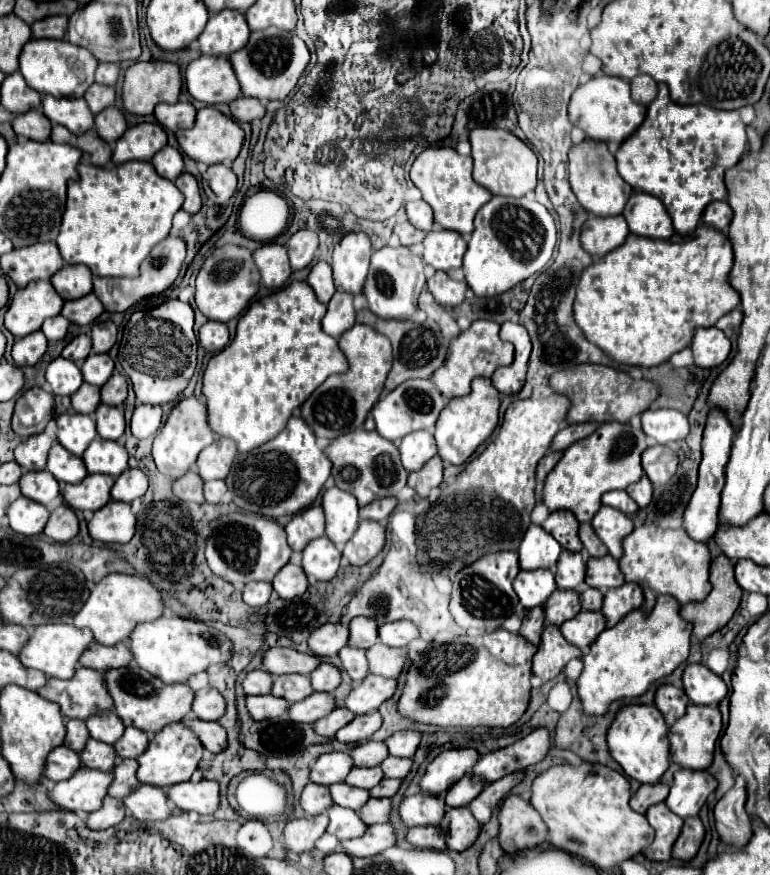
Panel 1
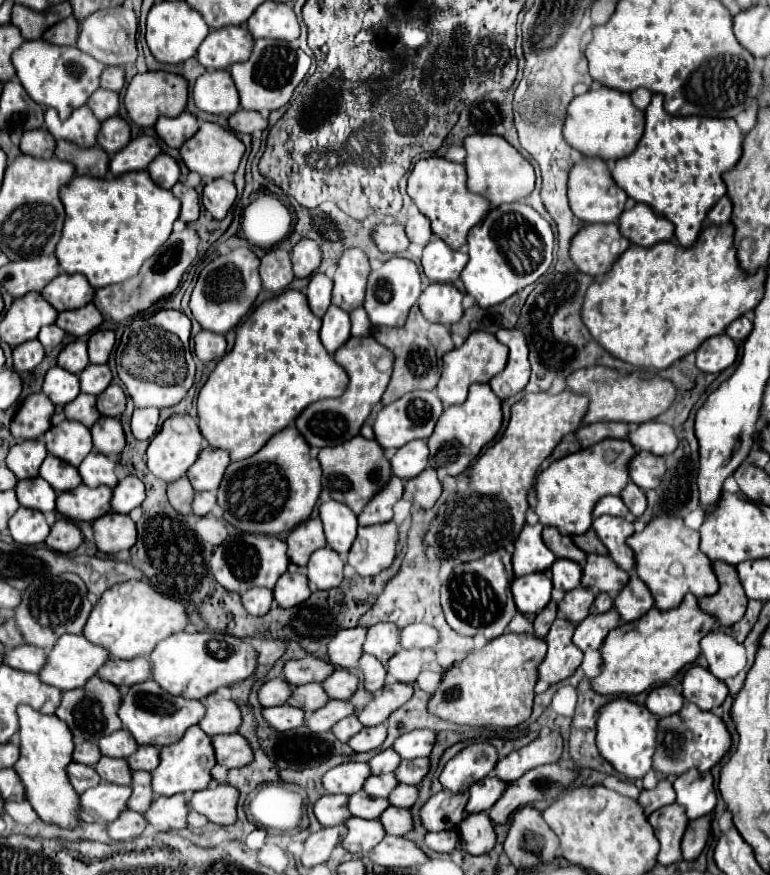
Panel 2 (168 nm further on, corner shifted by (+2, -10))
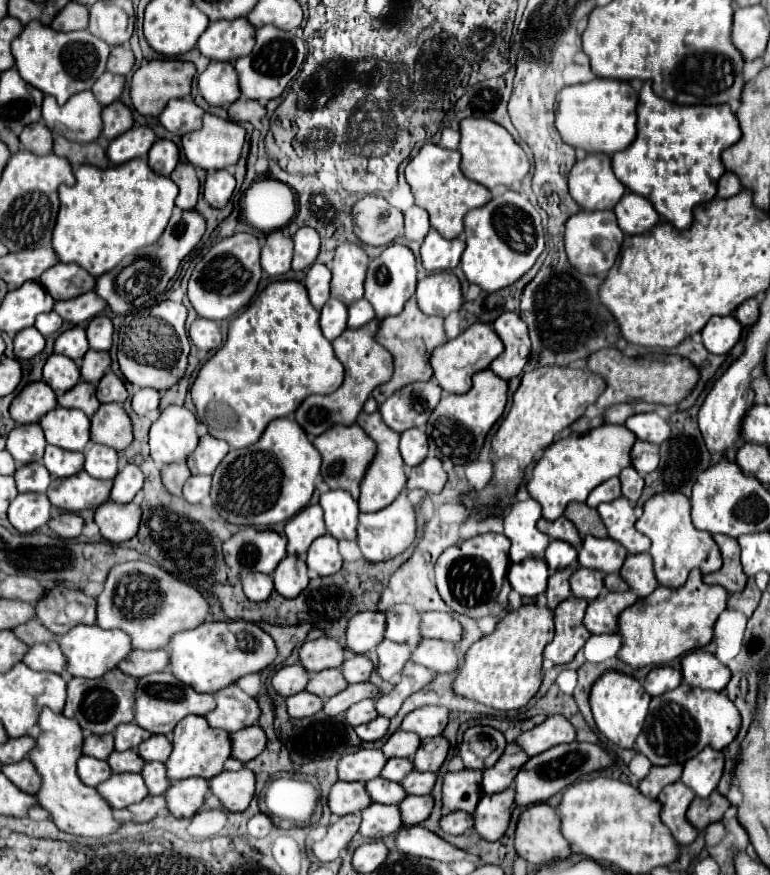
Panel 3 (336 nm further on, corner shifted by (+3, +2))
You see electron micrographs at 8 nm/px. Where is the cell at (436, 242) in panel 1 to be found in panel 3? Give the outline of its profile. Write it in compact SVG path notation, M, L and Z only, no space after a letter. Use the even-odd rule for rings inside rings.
M435 229L425 237L421 245L421 261L427 271L449 271L455 269L461 261L465 249L463 239L445 239Z

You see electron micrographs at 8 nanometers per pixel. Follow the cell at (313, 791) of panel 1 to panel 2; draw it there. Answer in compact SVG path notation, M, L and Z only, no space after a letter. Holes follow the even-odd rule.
M324 795L324 797L320 797L314 805L314 813L324 827L346 823L352 817L352 813L348 809L348 797L346 795Z

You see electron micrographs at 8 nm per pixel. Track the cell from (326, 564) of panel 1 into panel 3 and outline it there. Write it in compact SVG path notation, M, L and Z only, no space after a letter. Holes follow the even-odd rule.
M329 533L317 537L307 553L307 567L317 575L333 575L341 569L341 555L337 549L337 539Z

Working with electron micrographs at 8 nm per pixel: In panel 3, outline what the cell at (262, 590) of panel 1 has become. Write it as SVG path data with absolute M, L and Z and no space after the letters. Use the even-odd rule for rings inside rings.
M247 573L243 577L243 591L251 601L265 601L273 593L273 579L263 573Z

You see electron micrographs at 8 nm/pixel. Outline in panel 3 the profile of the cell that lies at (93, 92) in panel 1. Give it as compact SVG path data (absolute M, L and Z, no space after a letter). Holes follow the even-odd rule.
M105 71L105 73L95 81L95 85L93 85L91 91L93 91L95 99L105 107L105 105L109 105L109 103L113 103L113 101L119 99L123 87L125 87L125 77L113 75L113 73Z

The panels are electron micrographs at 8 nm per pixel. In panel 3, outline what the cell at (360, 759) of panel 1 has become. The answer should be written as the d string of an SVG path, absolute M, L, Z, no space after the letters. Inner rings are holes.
M395 731L387 743L381 747L381 751L385 753L385 757L413 757L413 751L417 751L419 747L419 737L407 731Z

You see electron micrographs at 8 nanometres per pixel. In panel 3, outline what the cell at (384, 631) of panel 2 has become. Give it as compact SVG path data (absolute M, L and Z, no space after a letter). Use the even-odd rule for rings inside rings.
M395 605L385 611L385 639L415 647L421 641L421 615L411 605Z

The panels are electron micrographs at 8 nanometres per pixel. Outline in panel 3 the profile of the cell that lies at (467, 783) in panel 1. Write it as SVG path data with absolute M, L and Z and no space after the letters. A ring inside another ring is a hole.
M503 753L493 767L483 771L483 781L481 781L483 793L491 795L491 793L501 793L501 791L509 789L513 785L517 771L521 769L521 765L527 759L529 757L525 753L511 753L511 755Z

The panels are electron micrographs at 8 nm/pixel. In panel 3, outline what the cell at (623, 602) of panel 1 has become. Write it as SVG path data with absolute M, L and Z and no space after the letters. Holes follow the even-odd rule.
M649 553L627 555L625 565L621 567L621 579L639 595L639 599L649 597L657 589L657 579Z

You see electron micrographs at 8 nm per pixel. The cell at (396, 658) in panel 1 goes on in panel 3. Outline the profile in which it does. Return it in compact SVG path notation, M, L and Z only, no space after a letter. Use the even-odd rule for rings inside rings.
M423 639L411 653L411 661L435 673L451 673L457 667L457 655L451 643L437 639Z

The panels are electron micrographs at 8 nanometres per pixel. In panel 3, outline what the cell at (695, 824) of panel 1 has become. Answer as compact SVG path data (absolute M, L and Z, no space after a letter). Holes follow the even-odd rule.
M713 791L707 799L699 799L699 797L693 799L693 803L687 809L687 819L691 821L691 825L697 831L703 831L707 825L721 821L723 813L729 807L731 807L729 801L723 795L719 795L717 791Z

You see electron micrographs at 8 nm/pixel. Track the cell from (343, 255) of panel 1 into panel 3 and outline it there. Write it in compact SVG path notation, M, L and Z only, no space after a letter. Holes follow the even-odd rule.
M343 243L337 247L333 257L333 279L331 279L331 297L339 299L345 305L363 297L363 281L367 273L369 257L355 243Z

